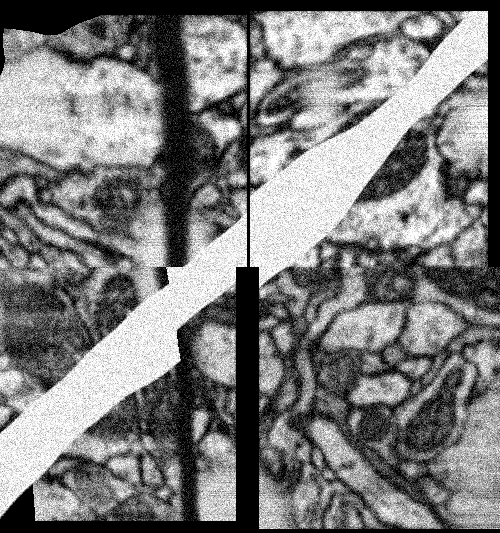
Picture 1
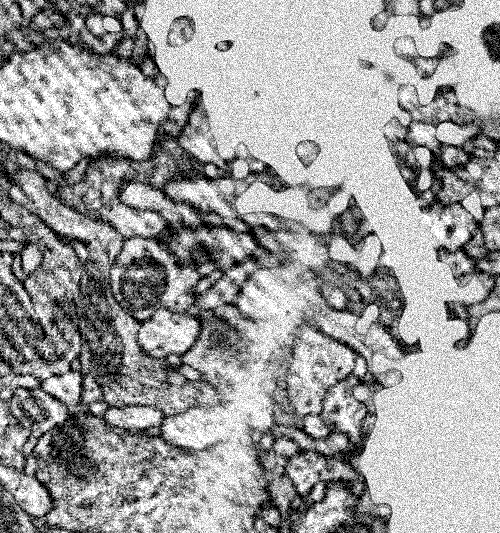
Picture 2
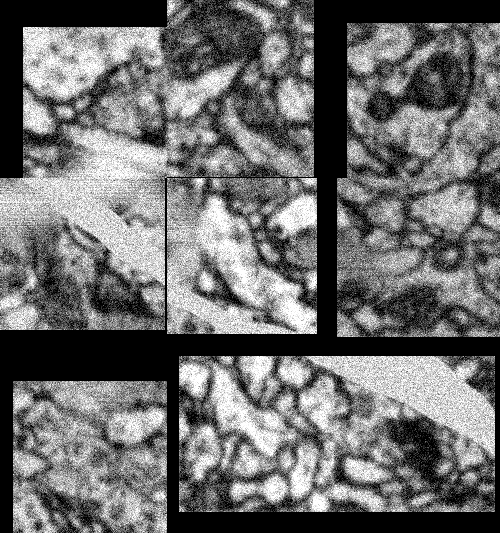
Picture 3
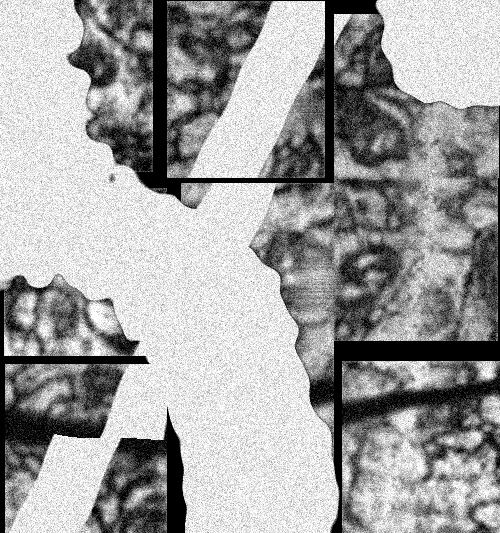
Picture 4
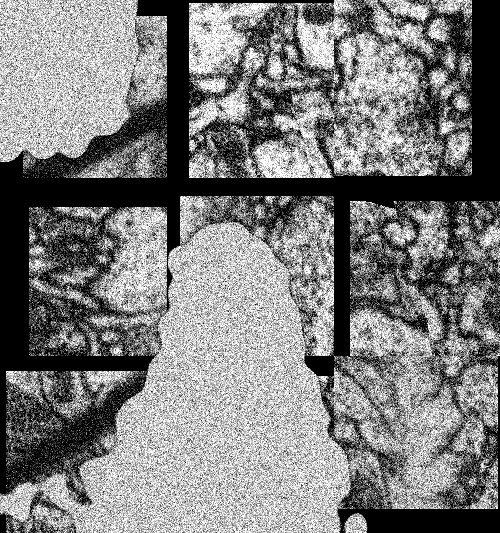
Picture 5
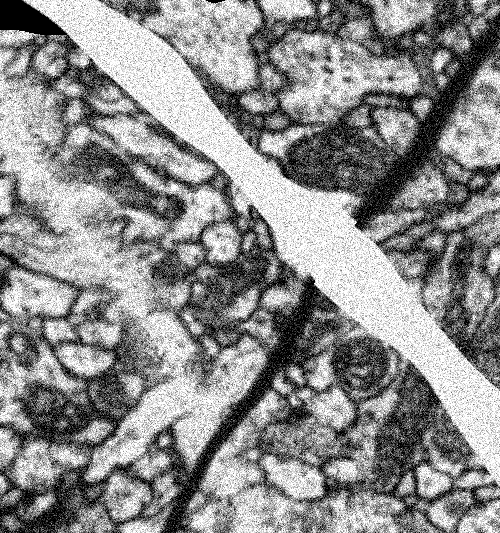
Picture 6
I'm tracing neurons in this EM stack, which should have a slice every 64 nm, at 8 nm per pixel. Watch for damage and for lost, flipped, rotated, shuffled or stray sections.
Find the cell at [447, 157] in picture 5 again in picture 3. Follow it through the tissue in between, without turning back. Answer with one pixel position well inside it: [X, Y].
[468, 450]

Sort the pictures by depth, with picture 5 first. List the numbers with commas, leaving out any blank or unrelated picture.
5, 4, 3, 6, 2, 1

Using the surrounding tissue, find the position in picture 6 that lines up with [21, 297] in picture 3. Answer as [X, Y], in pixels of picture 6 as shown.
[432, 460]

